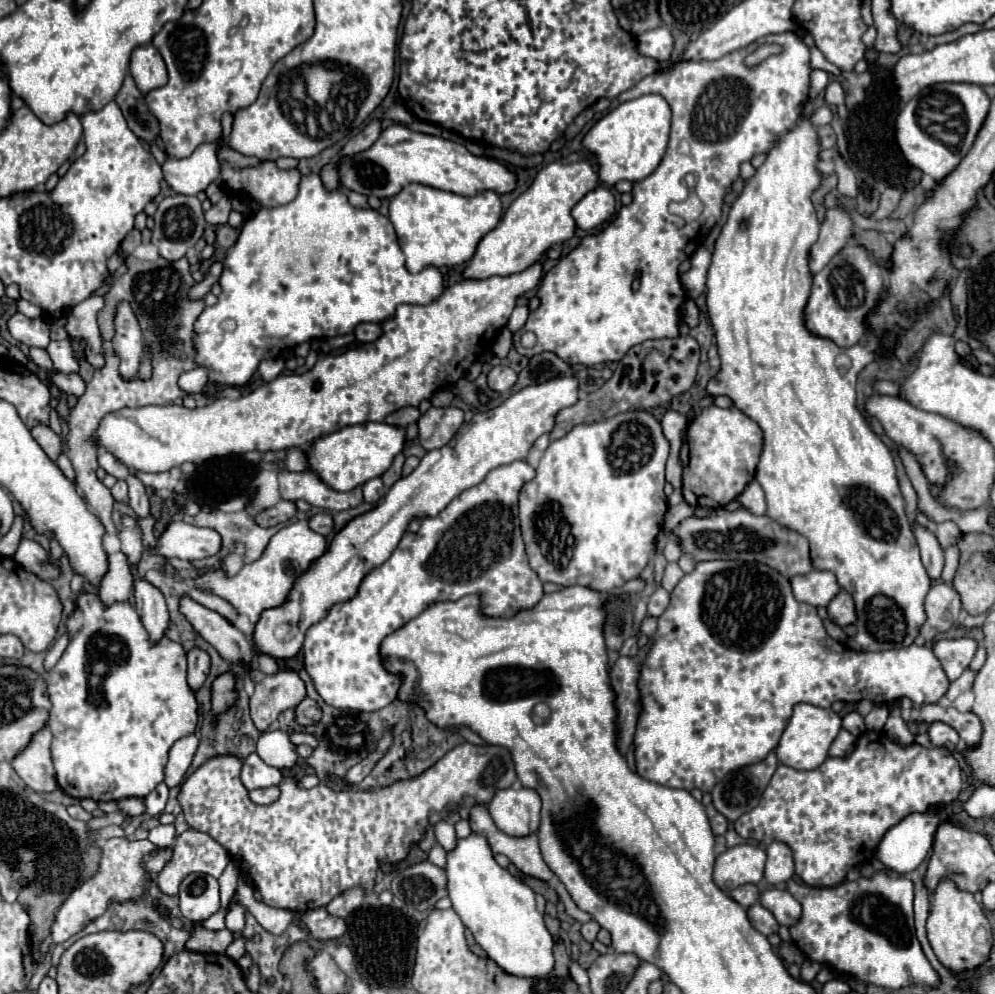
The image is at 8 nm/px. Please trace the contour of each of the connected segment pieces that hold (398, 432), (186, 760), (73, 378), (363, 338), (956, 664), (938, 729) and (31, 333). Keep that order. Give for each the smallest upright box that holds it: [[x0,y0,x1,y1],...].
[[304,422,404,492],[164,734,198,788],[50,370,86,396],[354,324,380,342],[932,638,978,680],[928,722,960,750],[8,312,50,348]]

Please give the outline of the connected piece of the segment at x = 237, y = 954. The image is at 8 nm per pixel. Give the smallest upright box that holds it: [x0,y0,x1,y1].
[225,937,246,961]

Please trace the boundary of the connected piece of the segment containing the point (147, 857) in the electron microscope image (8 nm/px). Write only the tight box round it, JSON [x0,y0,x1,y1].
[52,838,170,944]

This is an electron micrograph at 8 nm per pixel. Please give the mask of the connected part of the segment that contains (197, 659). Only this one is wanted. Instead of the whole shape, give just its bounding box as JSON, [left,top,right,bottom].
[188,648,210,690]

